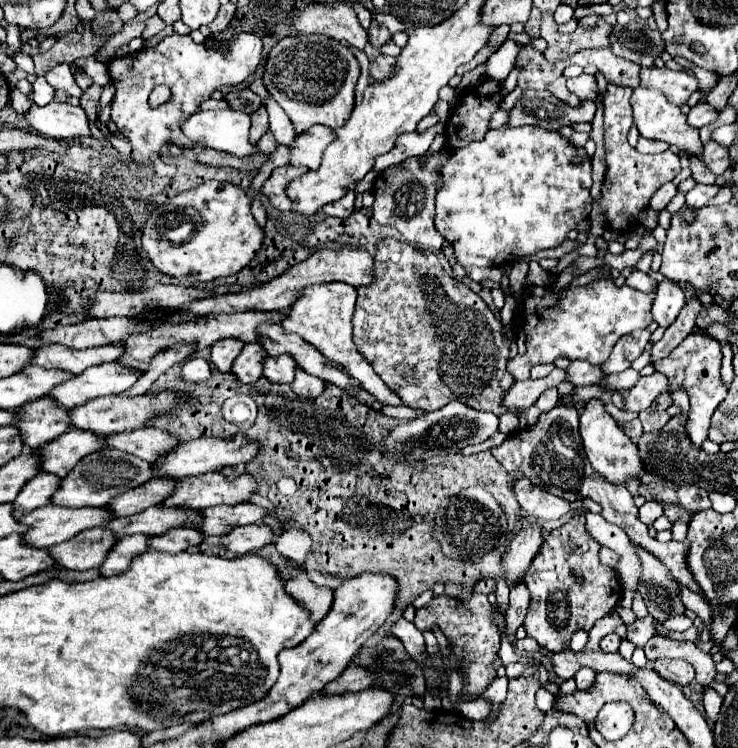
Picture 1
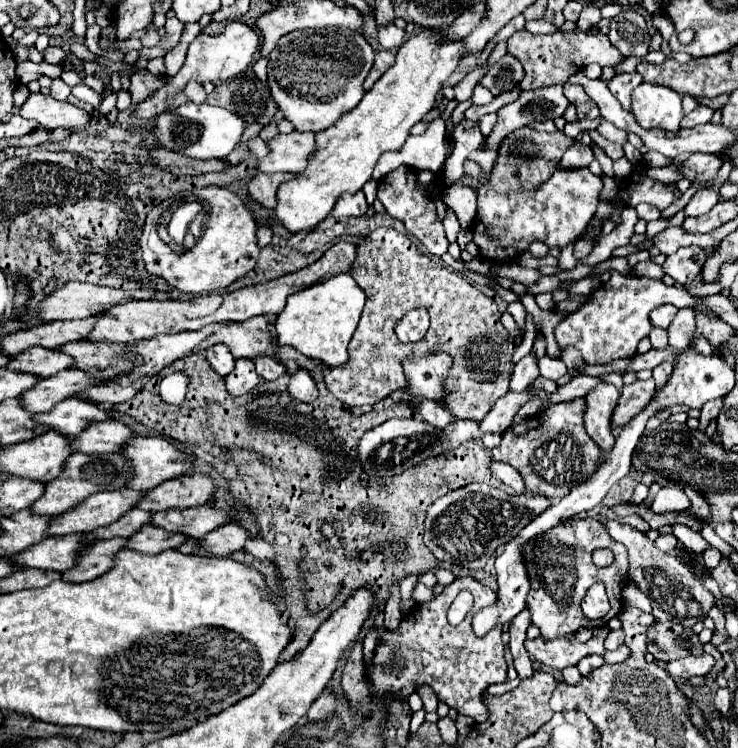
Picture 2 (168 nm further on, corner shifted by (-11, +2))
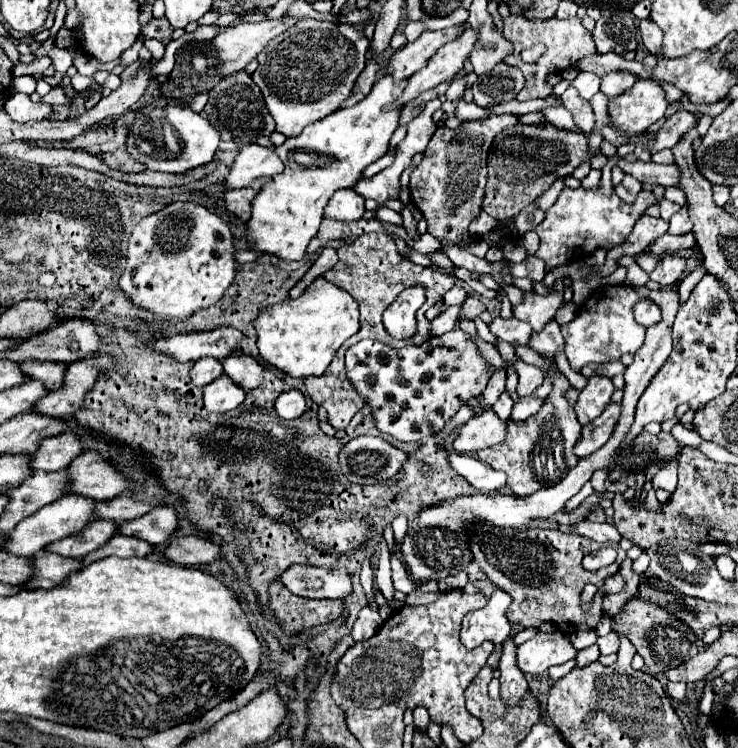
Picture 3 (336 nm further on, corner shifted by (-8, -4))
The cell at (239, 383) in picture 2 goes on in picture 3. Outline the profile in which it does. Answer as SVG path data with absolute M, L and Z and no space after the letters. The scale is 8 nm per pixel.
M218 377L204 387L204 407L212 413L226 413L236 409L246 399L246 391L240 385L232 385L228 377Z

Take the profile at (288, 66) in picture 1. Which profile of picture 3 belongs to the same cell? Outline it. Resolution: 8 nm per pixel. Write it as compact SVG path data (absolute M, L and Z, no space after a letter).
M302 19L266 45L258 57L260 67L252 73L252 79L262 89L278 133L296 137L310 123L340 109L346 97L350 97L358 75L366 67L366 51L370 47L362 35L362 27L364 23L342 25Z

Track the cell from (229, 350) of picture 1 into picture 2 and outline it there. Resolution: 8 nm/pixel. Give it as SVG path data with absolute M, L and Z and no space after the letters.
M223 345L209 347L205 351L205 357L207 357L209 367L221 377L229 375L233 371L233 367L235 367L235 359L231 359L231 351L227 351L227 347L223 347Z

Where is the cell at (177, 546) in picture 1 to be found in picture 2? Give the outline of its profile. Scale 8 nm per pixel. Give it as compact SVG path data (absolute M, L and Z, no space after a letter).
M149 523L143 525L135 535L131 535L125 543L125 549L145 553L145 555L155 555L167 549L179 547L187 537L185 535L171 535L167 531L159 531L157 527L151 527Z

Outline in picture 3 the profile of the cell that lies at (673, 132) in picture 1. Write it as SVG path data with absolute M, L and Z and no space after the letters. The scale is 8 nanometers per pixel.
M638 79L626 93L610 99L608 109L616 127L628 133L642 133L664 117L668 99L660 83Z

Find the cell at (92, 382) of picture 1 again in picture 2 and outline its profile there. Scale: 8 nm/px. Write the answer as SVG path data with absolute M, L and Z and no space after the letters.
M79 369L59 371L59 373L51 375L51 377L47 377L47 379L41 379L39 383L35 383L35 387L31 387L29 391L25 391L25 393L21 395L21 407L27 409L27 411L31 411L31 413L51 411L51 407L53 407L55 403L59 403L59 401L63 401L63 399L69 399L69 397L77 395L79 391L83 391L83 389L87 389L87 387L93 387L95 383L99 383L99 381L87 377L87 375L85 375L83 371L79 371Z

